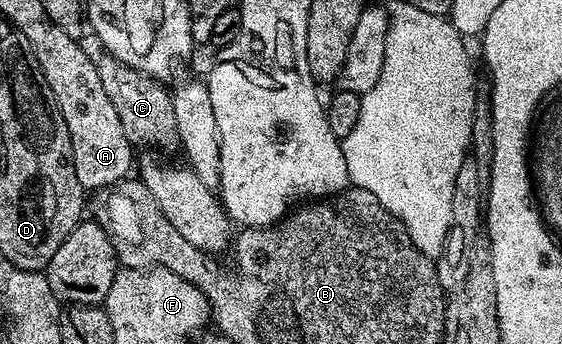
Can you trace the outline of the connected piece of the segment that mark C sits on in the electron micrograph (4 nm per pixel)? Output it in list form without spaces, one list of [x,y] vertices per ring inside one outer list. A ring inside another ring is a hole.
[[[103,53],[97,59],[98,71],[100,72],[100,85],[104,87],[104,92],[108,100],[112,100],[112,108],[116,108],[116,116],[120,116],[120,124],[124,124],[124,136],[135,147],[158,148],[154,146],[178,146],[178,129],[176,128],[176,112],[172,108],[172,94],[169,89],[165,90],[163,83],[157,78],[148,76],[120,60],[116,60],[111,54]]]

